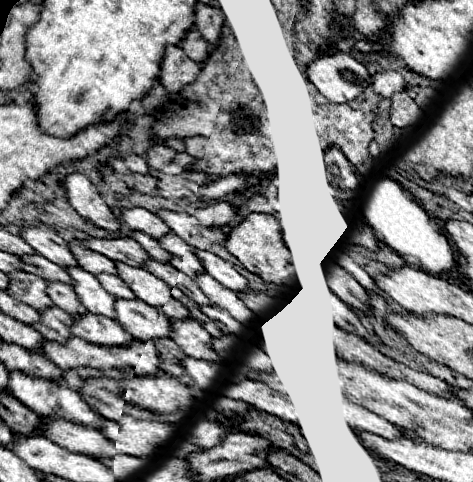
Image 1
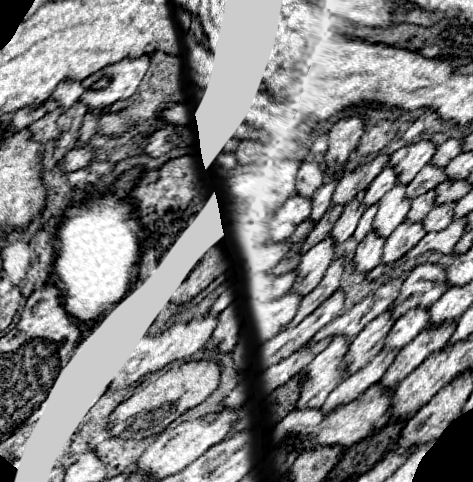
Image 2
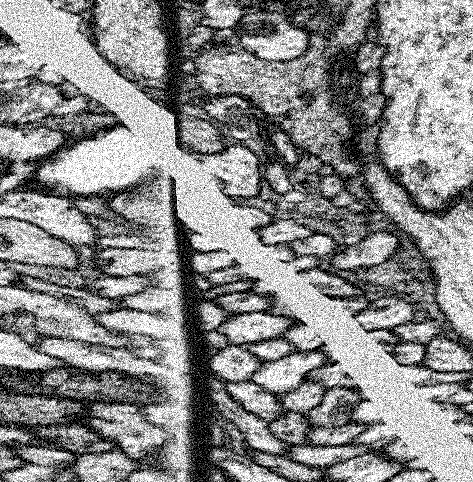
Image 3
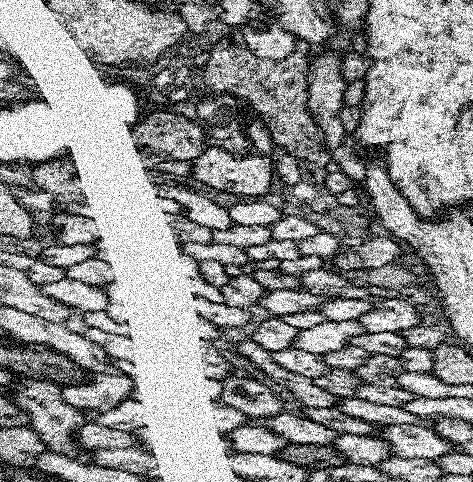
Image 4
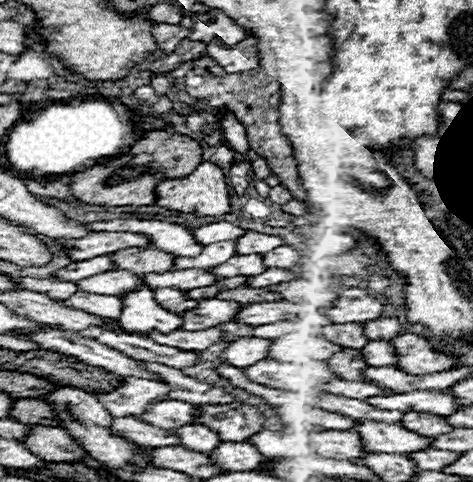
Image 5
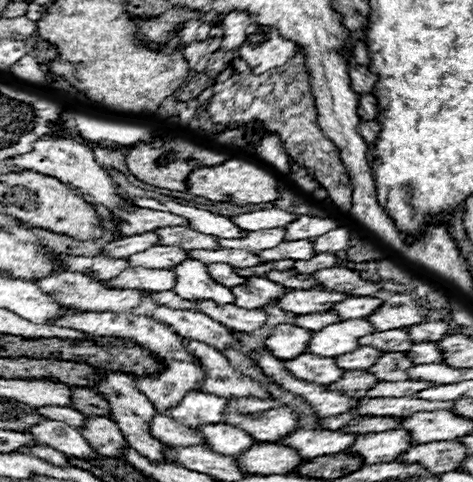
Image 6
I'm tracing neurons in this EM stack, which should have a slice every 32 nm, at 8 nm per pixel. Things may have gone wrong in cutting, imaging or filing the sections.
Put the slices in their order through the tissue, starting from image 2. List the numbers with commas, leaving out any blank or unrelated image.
2, 5, 6, 4, 3, 1

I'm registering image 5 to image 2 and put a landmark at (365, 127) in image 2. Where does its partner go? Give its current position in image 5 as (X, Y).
(354, 249)

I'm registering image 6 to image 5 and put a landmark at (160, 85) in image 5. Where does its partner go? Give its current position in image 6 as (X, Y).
(185, 113)

